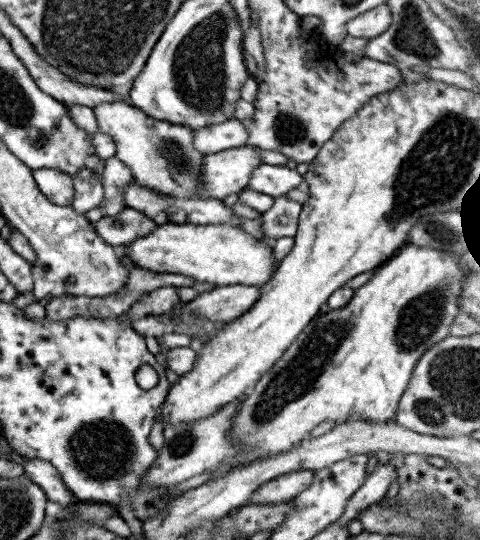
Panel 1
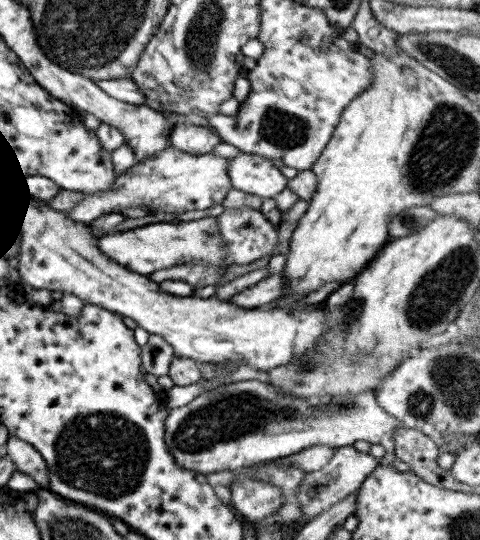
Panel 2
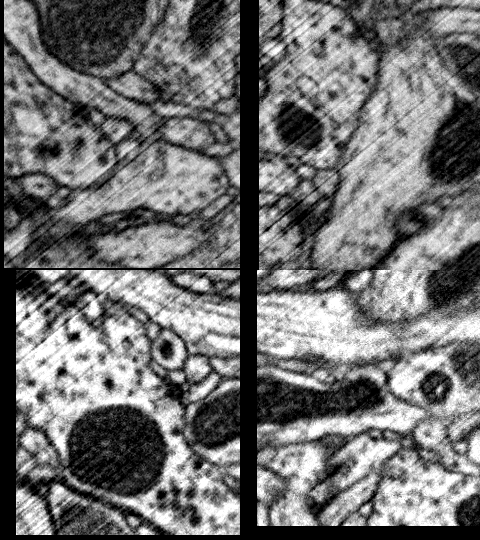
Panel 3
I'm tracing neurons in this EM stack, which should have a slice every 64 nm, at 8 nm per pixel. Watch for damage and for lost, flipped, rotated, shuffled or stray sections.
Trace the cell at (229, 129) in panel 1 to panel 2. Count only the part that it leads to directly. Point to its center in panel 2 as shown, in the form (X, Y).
(196, 139)

